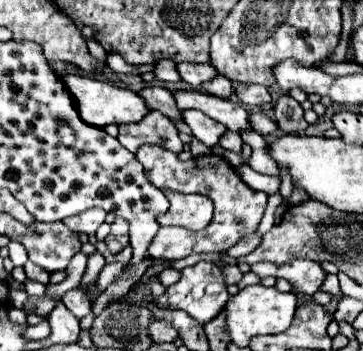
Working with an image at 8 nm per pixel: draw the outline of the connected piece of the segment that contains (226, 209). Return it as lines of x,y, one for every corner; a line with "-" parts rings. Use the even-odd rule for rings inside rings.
143,145
141,151
141,165
145,167
145,175
153,185
159,189
171,189
179,193
201,193
213,199
215,213
211,225
207,225
201,233
189,233
187,229
159,229
149,245
149,257
153,259
183,259
191,253
225,253
229,247
233,247
241,237
253,233
257,225
261,223
261,217
267,207
267,193
253,191
247,187
237,171
219,155
203,155
193,157
189,161
179,161
175,153
155,147
155,145
-
235,219
241,219
241,223
235,223

